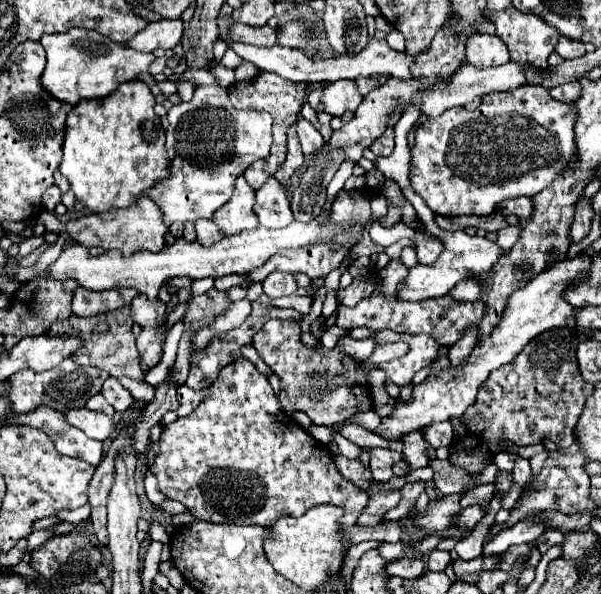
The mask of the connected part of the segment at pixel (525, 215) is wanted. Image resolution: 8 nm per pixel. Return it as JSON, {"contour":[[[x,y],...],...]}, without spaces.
{"contour":[[[519,197],[519,199],[507,199],[501,203],[501,213],[503,215],[517,215],[521,219],[531,219],[531,213],[535,211],[531,207],[531,199],[527,197]]]}

